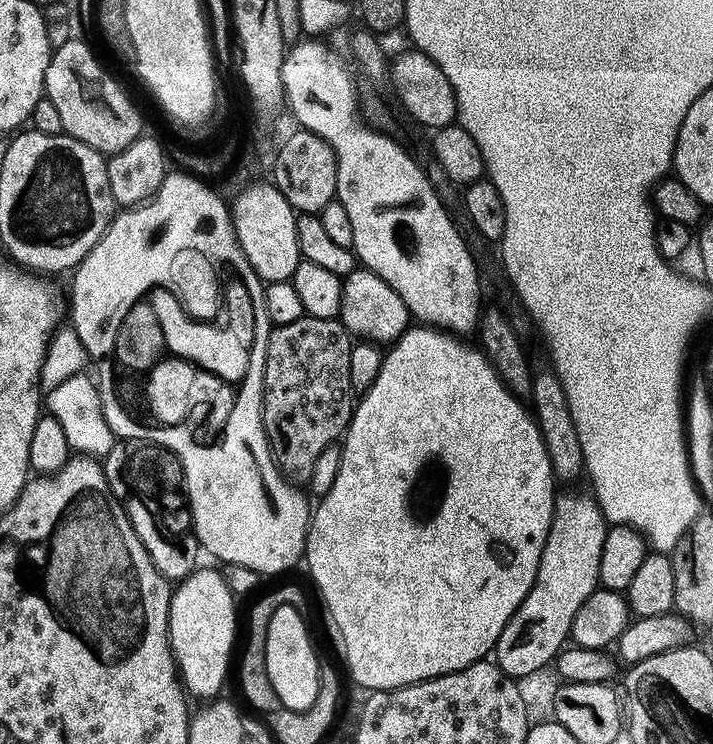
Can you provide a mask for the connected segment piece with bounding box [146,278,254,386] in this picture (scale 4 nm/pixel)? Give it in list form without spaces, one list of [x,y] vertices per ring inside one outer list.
[[[243,279],[234,280],[233,284],[228,289],[225,287],[222,292],[223,298],[225,296],[228,299],[228,324],[207,324],[204,320],[195,320],[194,317],[188,316],[189,309],[179,300],[177,293],[168,288],[153,288],[146,297],[162,328],[165,349],[173,357],[196,364],[231,386],[239,385],[244,379],[254,342],[254,305],[248,293],[248,285]]]

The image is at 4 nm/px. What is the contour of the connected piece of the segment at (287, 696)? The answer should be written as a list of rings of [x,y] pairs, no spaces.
[[[294,604],[278,606],[278,610],[270,614],[270,626],[266,626],[266,674],[270,674],[270,686],[274,686],[274,691],[278,693],[281,708],[299,712],[314,706],[322,675],[308,624],[300,611]]]

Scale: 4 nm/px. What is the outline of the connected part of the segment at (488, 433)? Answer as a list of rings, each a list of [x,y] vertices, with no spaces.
[[[412,326],[401,334],[400,338],[387,349],[384,357],[384,365],[380,367],[378,378],[368,387],[367,392],[359,397],[355,405],[352,420],[348,423],[348,430],[342,437],[341,465],[338,466],[337,477],[334,484],[324,496],[319,497],[318,505],[310,516],[310,527],[308,530],[308,543],[306,545],[306,564],[312,571],[312,580],[320,587],[320,596],[324,599],[324,604],[328,607],[328,612],[332,615],[332,624],[336,627],[336,632],[340,635],[340,640],[344,643],[344,660],[348,663],[348,672],[352,675],[352,680],[356,684],[361,684],[367,690],[377,692],[387,692],[389,688],[404,688],[407,684],[417,684],[423,680],[432,680],[435,676],[445,676],[451,672],[462,670],[474,662],[485,659],[495,649],[498,638],[510,622],[514,610],[526,598],[530,586],[534,586],[534,578],[538,574],[538,562],[542,558],[542,550],[546,546],[546,538],[550,530],[552,521],[552,511],[556,505],[558,495],[558,481],[552,473],[550,456],[547,454],[547,447],[544,445],[543,436],[537,424],[535,415],[530,411],[529,405],[523,404],[510,389],[504,385],[501,373],[484,355],[483,351],[475,343],[467,344],[467,339],[451,332],[443,331],[431,326]]]

